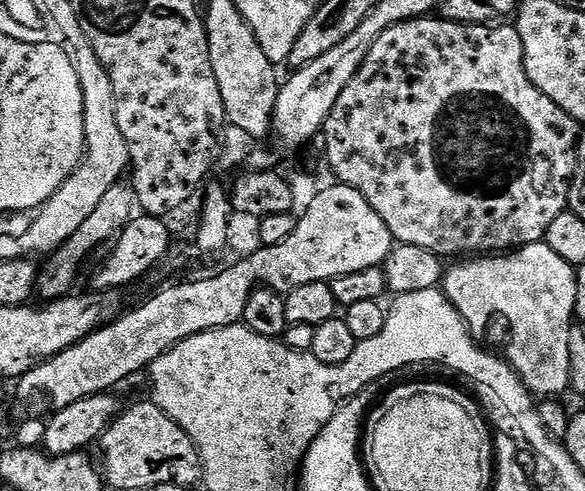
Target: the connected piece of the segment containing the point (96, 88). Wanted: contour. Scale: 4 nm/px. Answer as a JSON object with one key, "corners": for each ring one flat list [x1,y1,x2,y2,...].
{"corners":[[104,65,94,67,77,67,80,85,84,93,84,129,86,130,86,149,78,168,56,189,56,193,47,203,37,208,32,224,25,228,28,241,24,241,27,257,49,256,51,251,64,245,76,229,91,216,96,205,122,179,130,162,130,147,124,141,124,133,120,133,120,125,116,125,116,105,112,93,112,81,104,69]]}

